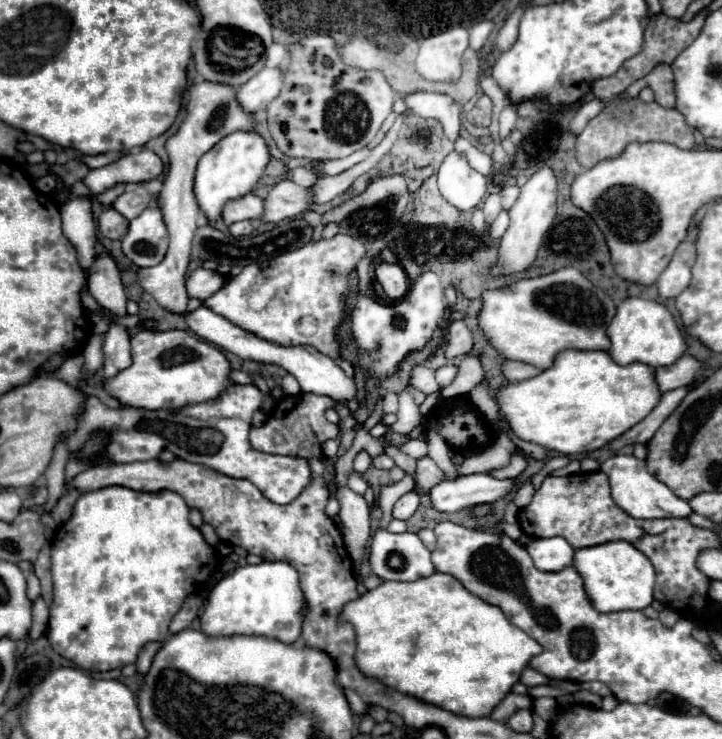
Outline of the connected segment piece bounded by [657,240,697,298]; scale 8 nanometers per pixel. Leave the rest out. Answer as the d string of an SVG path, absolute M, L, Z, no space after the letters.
M681 242L677 248L673 260L669 262L667 270L659 276L657 288L663 298L675 298L679 296L691 282L691 268L697 260L697 250L691 242Z

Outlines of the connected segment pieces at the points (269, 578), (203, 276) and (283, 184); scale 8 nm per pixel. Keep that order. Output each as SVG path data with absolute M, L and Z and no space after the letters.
M261 562L261 564L247 564L235 568L231 574L227 574L223 580L215 584L215 588L209 594L205 612L201 614L201 630L209 636L269 636L277 638L281 642L293 644L301 636L303 620L307 612L307 602L299 586L299 576L293 566L287 562Z
M197 268L187 278L189 278L189 282L187 282L189 296L195 296L199 300L209 298L211 294L221 290L229 282L229 276L219 274L215 270L205 270L205 268Z
M293 180L277 182L265 198L265 210L259 222L281 222L295 218L309 208L307 188L297 186Z

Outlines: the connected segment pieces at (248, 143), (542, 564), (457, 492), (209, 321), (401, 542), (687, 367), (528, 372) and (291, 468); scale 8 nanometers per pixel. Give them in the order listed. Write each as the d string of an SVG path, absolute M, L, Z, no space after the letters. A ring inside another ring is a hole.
M255 130L233 132L225 136L221 142L217 142L207 154L203 154L195 172L195 196L197 196L199 208L207 214L207 218L217 220L229 198L239 198L241 194L251 192L253 186L263 176L263 170L267 168L269 158L271 158L269 146L265 138Z
M561 536L555 538L535 538L527 544L527 550L535 566L543 572L561 572L563 568L573 566L575 548Z
M471 474L457 480L443 480L431 490L433 508L455 512L483 502L497 502L513 492L517 480L497 480L489 474Z
M199 306L193 312L185 312L185 322L189 326L189 330L193 330L199 338L209 340L211 344L237 354L243 360L251 360L251 362L263 362L263 364L277 364L281 368L285 368L287 372L291 372L297 382L301 384L301 390L305 392L313 392L313 394L325 394L337 400L351 400L357 394L357 384L353 378L349 378L329 356L321 354L315 346L281 346L269 340L263 340L235 324L231 324L229 320L225 320L223 316L215 314L213 310L209 310L207 306Z
M377 528L371 540L369 548L369 564L373 574L377 574L383 580L417 580L423 576L431 576L435 572L435 564L431 560L431 550L421 542L421 538L413 532L403 532L403 534L391 534L383 528Z
M685 356L681 358L681 362L675 362L673 366L663 366L661 370L655 370L655 378L657 378L657 384L661 386L661 392L669 392L695 382L701 370L703 370L701 360L693 356Z
M507 360L503 364L503 374L509 378L509 380L529 380L529 378L535 378L539 376L543 370L537 368L537 366L531 366L531 364L525 364L525 362L513 362L513 360Z
M235 384L219 400L187 406L177 412L169 410L143 410L143 408L121 408L113 410L91 396L85 402L85 414L81 416L81 426L73 438L69 438L69 450L79 450L95 428L103 428L111 434L111 444L107 446L107 460L111 462L145 462L157 460L161 450L171 450L177 458L213 468L231 478L251 480L265 498L275 504L293 502L313 480L309 460L295 456L275 456L263 454L251 448L249 430L253 412L261 408L261 392L257 386ZM191 416L207 416L209 422L201 422Z

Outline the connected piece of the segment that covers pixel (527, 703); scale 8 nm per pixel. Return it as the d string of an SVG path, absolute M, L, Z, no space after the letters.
M507 694L505 700L493 710L491 718L499 722L507 722L517 710L533 710L533 700L529 696L519 696L519 694Z

